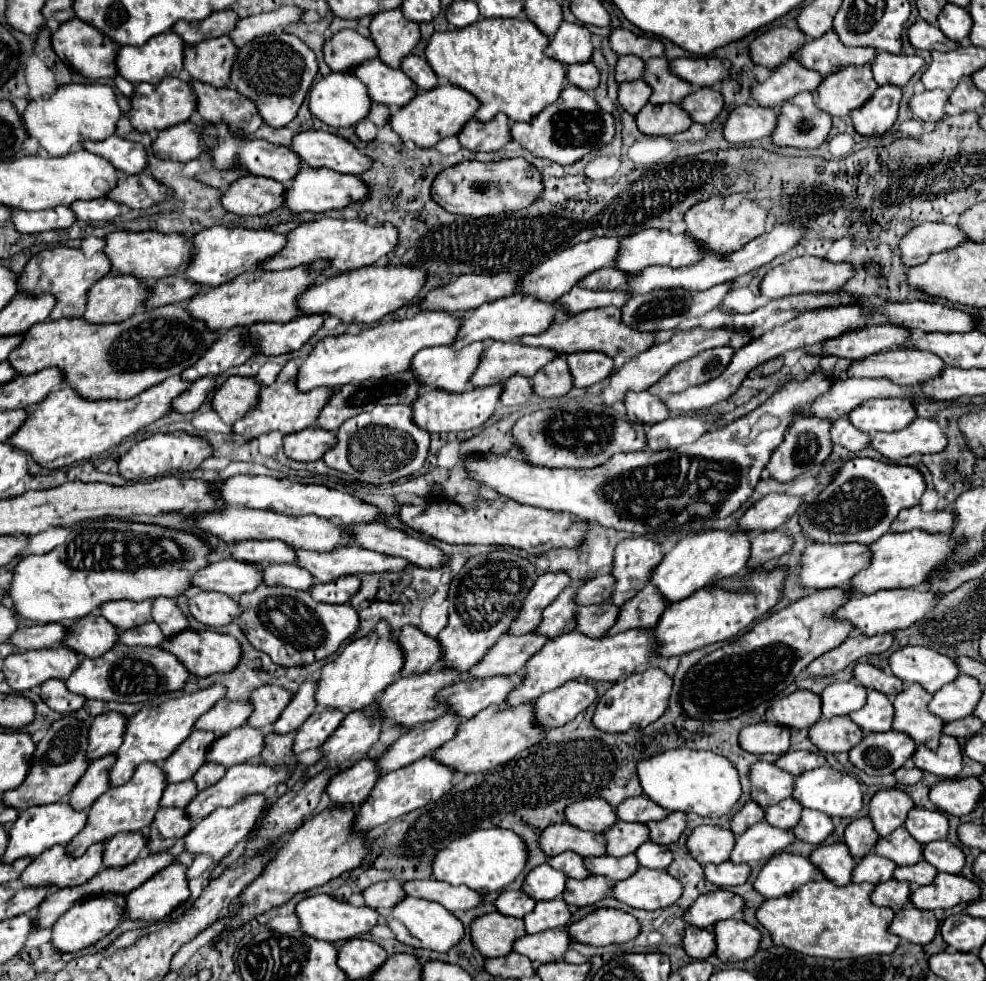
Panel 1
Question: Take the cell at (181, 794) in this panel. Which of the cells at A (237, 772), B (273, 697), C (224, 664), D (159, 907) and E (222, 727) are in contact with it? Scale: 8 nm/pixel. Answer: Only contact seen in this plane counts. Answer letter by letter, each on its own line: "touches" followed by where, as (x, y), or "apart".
A: touches (191, 800)
B: apart
C: apart
D: apart
E: apart

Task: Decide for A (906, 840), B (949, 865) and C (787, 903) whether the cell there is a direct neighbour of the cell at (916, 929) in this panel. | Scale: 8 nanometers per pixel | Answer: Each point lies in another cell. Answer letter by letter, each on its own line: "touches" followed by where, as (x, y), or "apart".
A: apart
B: apart
C: touches (892, 933)

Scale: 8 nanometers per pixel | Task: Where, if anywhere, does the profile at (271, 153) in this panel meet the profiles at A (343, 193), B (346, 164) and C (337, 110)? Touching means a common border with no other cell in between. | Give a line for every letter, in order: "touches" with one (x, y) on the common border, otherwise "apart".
A: touches (295, 175)
B: touches (297, 154)
C: apart

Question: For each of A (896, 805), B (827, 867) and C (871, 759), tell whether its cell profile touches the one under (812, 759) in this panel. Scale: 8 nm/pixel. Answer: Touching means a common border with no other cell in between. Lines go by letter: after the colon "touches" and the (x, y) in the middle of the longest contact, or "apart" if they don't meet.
A: apart
B: apart
C: apart

